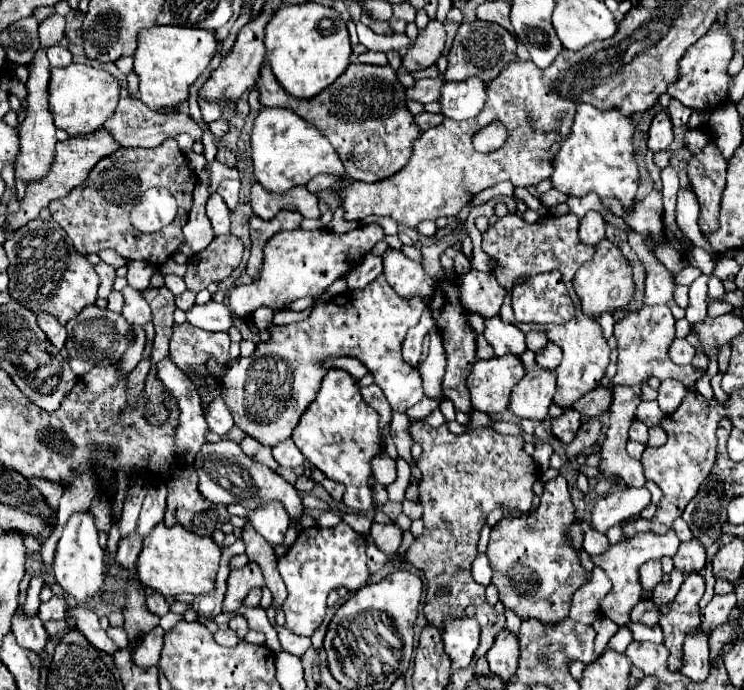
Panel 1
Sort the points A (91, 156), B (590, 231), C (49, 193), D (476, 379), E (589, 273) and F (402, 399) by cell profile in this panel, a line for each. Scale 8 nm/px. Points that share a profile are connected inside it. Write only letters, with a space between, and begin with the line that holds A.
A C
B
D
E
F

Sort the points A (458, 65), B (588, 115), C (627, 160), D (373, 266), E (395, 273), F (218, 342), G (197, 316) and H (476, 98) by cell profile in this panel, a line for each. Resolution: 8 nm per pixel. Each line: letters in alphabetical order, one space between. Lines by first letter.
A
B C
D
E
F
G
H

